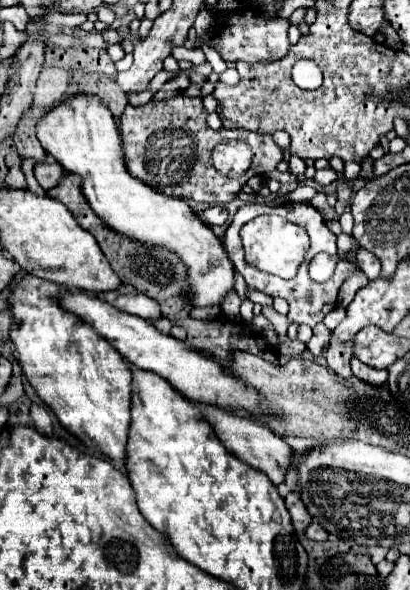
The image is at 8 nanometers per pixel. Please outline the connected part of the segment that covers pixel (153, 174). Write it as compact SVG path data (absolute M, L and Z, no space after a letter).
M175 95L165 101L149 101L143 107L127 105L125 113L121 115L119 129L129 175L163 195L219 205L237 197L241 187L251 177L273 171L283 159L281 147L271 139L271 135L239 129L239 151L233 151L233 167L217 169L213 163L213 149L223 143L225 131L209 129L205 117L207 111L201 103L201 97Z

